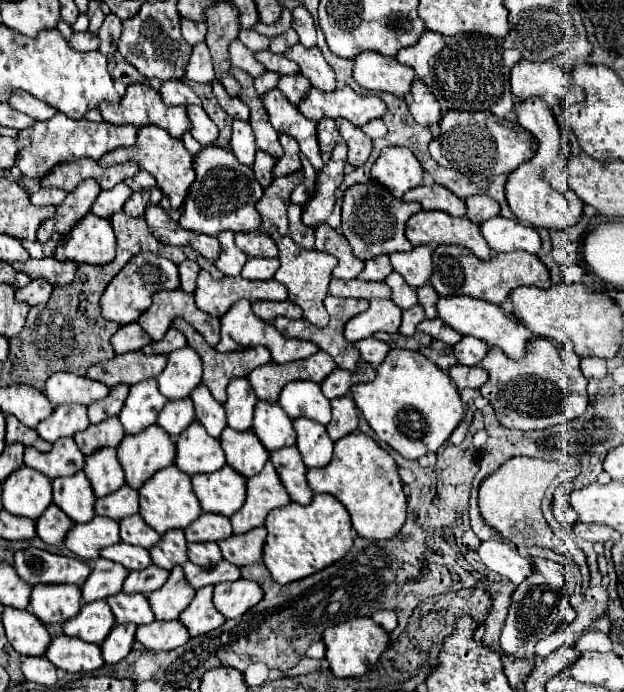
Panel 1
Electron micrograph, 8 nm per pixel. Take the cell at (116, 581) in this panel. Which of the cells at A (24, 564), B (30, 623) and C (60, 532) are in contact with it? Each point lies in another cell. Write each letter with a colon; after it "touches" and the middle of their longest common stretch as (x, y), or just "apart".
A: touches (89, 575)
B: apart
C: apart

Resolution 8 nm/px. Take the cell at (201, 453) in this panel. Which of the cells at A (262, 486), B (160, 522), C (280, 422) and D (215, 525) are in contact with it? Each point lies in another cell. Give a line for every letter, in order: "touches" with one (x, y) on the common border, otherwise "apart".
A: apart
B: touches (181, 470)
C: apart
D: apart

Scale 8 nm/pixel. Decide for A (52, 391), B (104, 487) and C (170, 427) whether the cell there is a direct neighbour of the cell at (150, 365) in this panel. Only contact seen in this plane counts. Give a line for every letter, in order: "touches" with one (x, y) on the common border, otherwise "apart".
A: touches (99, 382)
B: apart
C: apart

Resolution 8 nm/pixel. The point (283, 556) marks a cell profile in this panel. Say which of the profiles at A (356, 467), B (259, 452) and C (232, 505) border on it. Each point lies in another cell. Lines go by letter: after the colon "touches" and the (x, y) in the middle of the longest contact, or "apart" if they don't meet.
A: touches (342, 505)
B: apart
C: apart

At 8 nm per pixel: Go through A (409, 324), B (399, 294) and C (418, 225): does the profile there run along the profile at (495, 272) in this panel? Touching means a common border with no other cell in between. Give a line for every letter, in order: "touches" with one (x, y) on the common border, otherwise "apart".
A: touches (423, 309)
B: touches (416, 295)
C: touches (468, 249)

